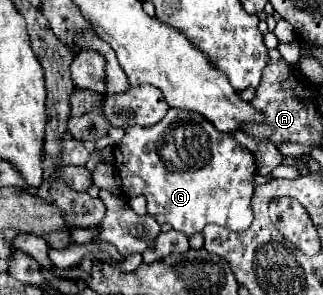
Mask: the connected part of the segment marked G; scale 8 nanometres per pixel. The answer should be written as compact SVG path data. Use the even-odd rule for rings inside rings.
M170 108L164 120L156 126L142 128L132 126L126 130L122 142L114 150L116 156L116 172L122 180L122 192L126 198L144 196L148 200L148 214L156 218L158 224L168 222L174 230L192 236L202 232L206 224L218 224L232 232L242 232L252 224L252 208L250 198L254 190L254 174L256 162L252 168L252 154L246 146L232 140L228 134L220 134L202 114Z

